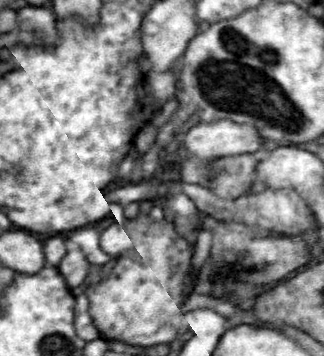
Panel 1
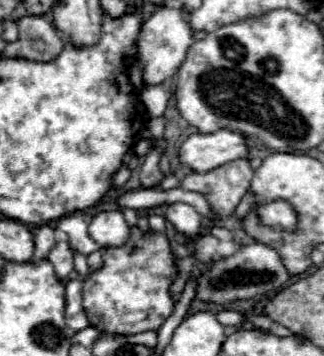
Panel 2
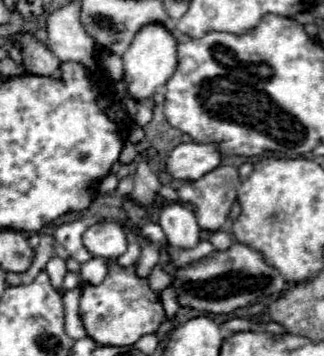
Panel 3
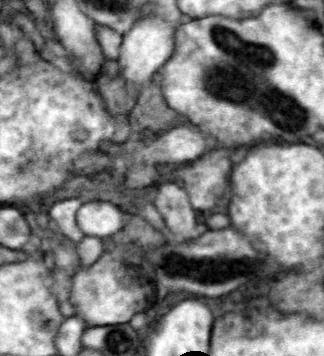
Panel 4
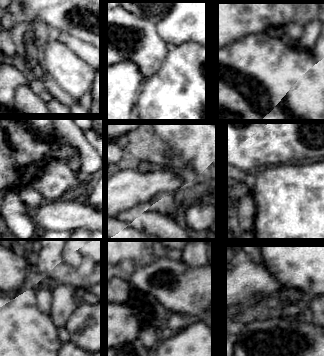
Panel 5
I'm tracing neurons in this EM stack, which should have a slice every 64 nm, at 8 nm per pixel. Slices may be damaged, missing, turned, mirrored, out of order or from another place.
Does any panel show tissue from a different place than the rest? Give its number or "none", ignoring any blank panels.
none

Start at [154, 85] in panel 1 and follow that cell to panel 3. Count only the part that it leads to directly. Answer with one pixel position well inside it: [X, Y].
[146, 109]

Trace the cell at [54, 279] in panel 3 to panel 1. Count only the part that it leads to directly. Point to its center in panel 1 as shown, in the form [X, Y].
[75, 269]

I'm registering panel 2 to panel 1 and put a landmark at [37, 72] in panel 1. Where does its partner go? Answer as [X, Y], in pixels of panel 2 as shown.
[37, 80]

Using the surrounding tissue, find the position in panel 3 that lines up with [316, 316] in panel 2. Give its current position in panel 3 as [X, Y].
[314, 318]

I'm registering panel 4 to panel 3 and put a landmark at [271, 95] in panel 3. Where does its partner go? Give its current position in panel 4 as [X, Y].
[271, 77]

